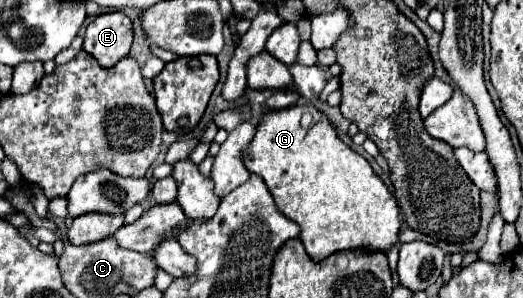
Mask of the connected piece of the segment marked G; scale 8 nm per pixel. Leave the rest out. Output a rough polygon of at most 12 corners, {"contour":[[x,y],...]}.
{"contour":[[312,105],[244,149],[314,261],[398,243],[400,209]]}

